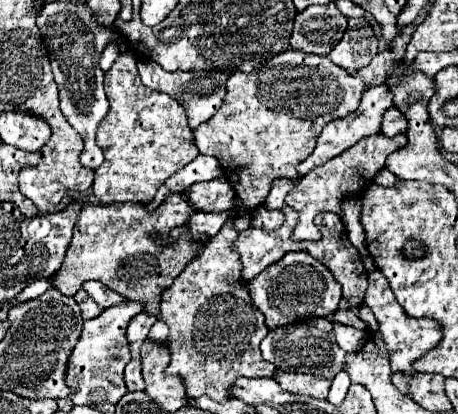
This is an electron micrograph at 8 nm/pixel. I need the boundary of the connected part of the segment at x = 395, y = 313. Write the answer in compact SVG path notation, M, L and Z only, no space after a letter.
M379 270L369 272L369 288L365 292L365 304L371 308L371 312L377 318L379 332L383 336L383 342L387 344L387 350L389 350L391 370L393 372L415 374L415 370L411 368L413 360L421 358L427 350L431 350L433 346L437 346L437 342L441 340L439 324L435 320L415 320L415 318L409 318L405 314L405 310L399 306L399 302L395 300L395 296L393 296L393 292L389 288L387 278Z

